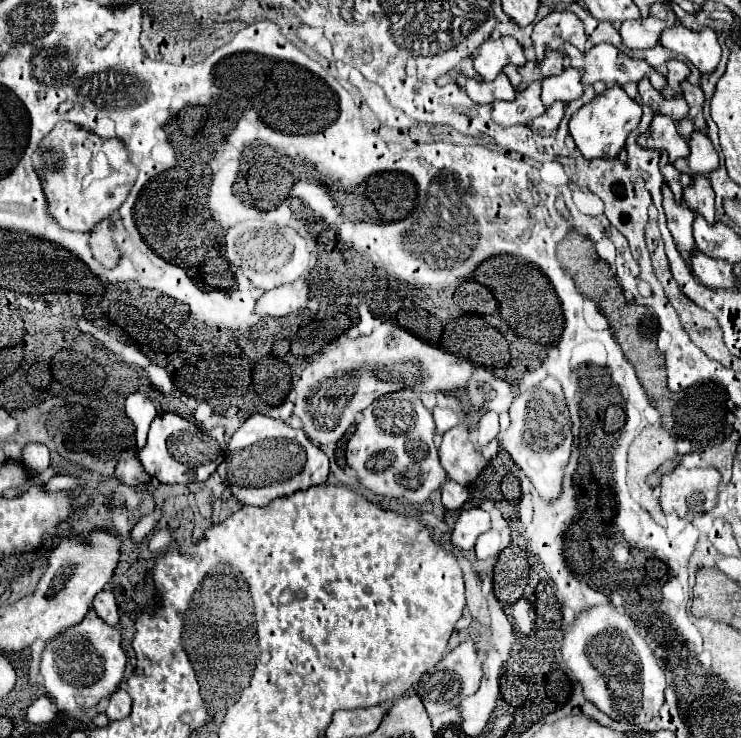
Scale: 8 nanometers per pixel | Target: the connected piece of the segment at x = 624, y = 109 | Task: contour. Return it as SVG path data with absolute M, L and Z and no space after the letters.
M619 85L609 87L603 95L597 95L591 103L583 105L569 121L569 133L577 143L577 149L585 159L615 159L625 147L631 131L637 129L641 121L641 107L635 103Z

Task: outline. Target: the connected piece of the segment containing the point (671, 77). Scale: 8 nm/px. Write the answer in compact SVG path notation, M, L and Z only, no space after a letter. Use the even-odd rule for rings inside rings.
M669 61L667 63L667 87L673 89L675 95L683 95L681 81L689 77L689 67L683 61Z

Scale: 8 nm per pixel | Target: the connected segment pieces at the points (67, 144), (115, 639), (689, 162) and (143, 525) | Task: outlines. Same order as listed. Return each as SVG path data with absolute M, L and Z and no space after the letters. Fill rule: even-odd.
M61 121L53 127L39 143L31 161L61 161L59 169L45 169L41 183L49 213L69 231L91 231L99 221L107 219L123 205L137 179L129 151L119 139L101 139L69 121Z
M91 609L85 619L45 645L41 677L47 693L55 699L59 711L91 709L109 699L123 681L127 657L121 649L121 635L115 627L103 623Z
M695 131L691 135L689 147L691 147L691 155L687 159L677 161L675 163L677 169L687 173L689 177L697 177L697 175L709 175L711 171L715 171L719 167L717 151L713 149L707 133Z
M155 511L155 513L151 513L151 515L145 515L145 517L141 517L141 521L133 527L133 531L131 531L131 539L133 539L133 543L141 543L151 531L153 531L153 527L155 527L155 523L159 521L159 513Z

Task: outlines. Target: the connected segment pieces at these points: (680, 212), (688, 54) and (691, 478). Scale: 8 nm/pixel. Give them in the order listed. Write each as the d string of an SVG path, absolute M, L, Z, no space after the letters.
M663 185L663 209L667 215L667 227L673 235L677 251L689 259L693 253L697 253L695 241L693 241L693 219L695 213L685 207L685 203L675 203L673 193L667 185Z
M675 25L661 35L661 45L689 59L701 75L713 73L721 61L721 45L711 29L689 31L683 25Z
M679 465L661 479L661 507L665 513L673 511L681 519L693 521L715 507L719 483L721 475L715 467L687 469Z

